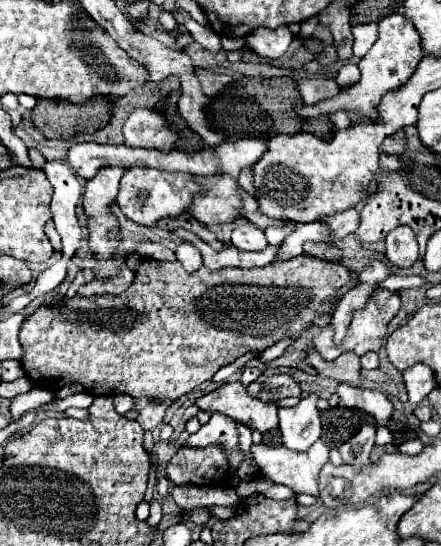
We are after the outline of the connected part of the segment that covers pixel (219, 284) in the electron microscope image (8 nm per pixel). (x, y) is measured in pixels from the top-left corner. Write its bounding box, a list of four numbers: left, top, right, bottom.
[20,253,352,429]

